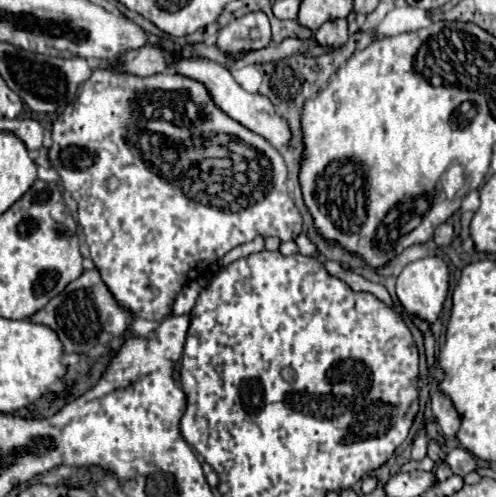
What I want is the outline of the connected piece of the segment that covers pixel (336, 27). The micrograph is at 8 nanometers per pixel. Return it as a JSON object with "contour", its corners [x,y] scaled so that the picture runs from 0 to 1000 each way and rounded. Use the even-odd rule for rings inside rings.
{"contour":[[[698,38],[661,42],[633,66],[633,74],[645,91],[669,91],[681,99],[702,82],[702,42]]]}

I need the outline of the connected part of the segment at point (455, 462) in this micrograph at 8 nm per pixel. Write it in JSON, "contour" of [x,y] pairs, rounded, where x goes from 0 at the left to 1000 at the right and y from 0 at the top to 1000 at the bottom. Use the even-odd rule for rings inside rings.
{"contour":[[[919,899],[915,907],[909,907],[907,915],[899,920],[899,928],[903,928],[903,936],[911,940],[911,948],[915,948],[919,956],[931,956],[931,960],[944,956],[948,948],[956,948],[956,944],[964,940],[956,915],[929,899]]]}

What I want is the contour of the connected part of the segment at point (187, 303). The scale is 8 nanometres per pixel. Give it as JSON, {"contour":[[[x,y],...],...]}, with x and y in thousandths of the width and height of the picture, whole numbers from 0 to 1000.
{"contour":[[[383,565],[383,569],[363,586],[347,630],[351,630],[351,634],[375,634],[375,630],[383,630],[387,618],[391,618],[391,610],[395,610],[395,602],[399,602],[399,594],[403,594],[403,586],[407,586],[407,577],[411,577],[411,573],[407,573],[403,565]]]}

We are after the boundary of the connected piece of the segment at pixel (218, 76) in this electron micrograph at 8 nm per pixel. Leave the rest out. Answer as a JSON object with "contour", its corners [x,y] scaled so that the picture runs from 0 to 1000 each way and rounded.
{"contour":[[[387,115],[387,119],[363,119],[351,135],[359,139],[359,147],[407,163],[407,167],[419,175],[419,183],[427,187],[431,207],[435,207],[460,235],[476,239],[480,247],[488,247],[488,252],[500,256],[504,264],[528,272],[528,276],[532,276],[536,284],[544,284],[560,304],[577,304],[577,300],[581,300],[581,292],[585,292],[585,284],[589,284],[589,268],[585,268],[585,256],[581,256],[577,239],[569,239],[569,235],[552,223],[552,215],[548,215],[548,207],[544,207],[540,195],[532,195],[532,191],[524,191],[524,187],[500,187],[500,183],[492,183],[492,179],[472,163],[472,155],[464,151],[464,143],[460,143],[452,131],[431,127],[431,123],[419,123],[419,119],[395,119],[395,115]]]}

